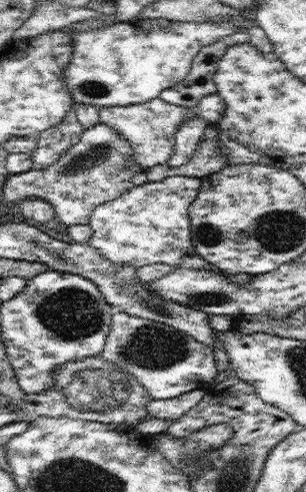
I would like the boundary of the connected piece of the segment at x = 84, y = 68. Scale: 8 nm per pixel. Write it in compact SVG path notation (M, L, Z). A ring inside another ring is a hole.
M243 16L219 24L145 18L75 32L71 38L72 55L63 78L75 105L89 104L101 108L150 102L163 90L186 80L195 55L204 46L231 36L237 27L249 30L256 25L255 19L249 22L243 20Z

